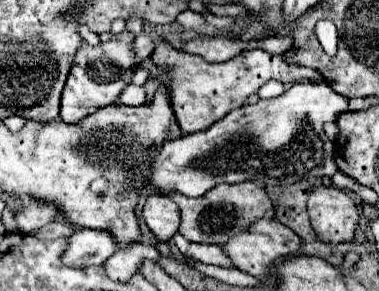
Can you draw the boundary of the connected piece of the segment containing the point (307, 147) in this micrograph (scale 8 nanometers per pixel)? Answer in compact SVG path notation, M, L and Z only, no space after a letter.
M308 80L292 84L282 96L270 100L258 100L256 104L244 104L232 110L222 120L212 124L204 132L184 134L176 140L166 140L160 154L152 162L150 184L164 192L182 192L184 196L202 196L218 184L234 182L260 182L264 186L288 186L298 180L316 176L334 176L338 166L334 164L334 144L326 138L322 124L334 122L348 110L348 100L338 96L328 84L312 84Z

